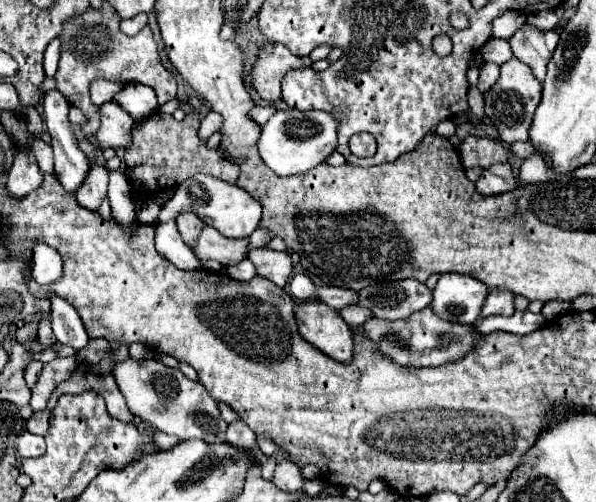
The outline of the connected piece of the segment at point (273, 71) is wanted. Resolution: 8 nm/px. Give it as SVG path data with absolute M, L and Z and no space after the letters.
M265 41L257 49L257 59L251 69L251 85L261 99L275 103L281 99L281 79L285 73L309 65L313 65L309 57L295 57L285 45Z

